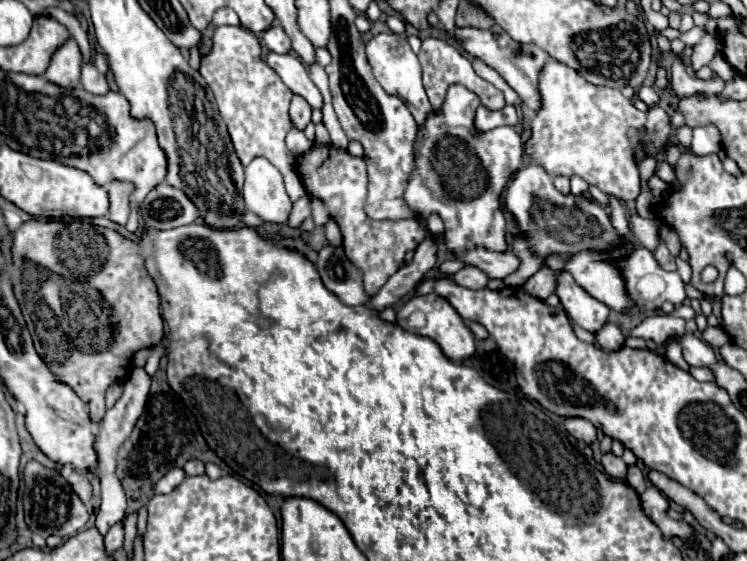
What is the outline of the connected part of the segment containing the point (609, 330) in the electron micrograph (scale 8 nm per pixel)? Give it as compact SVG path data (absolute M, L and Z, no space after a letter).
M608 322L596 332L596 342L602 346L602 350L616 352L624 346L624 334L620 332L620 328L616 324Z

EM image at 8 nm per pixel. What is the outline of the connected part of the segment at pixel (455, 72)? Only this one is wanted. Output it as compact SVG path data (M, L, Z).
M426 38L426 40L422 42L420 52L418 52L418 60L420 60L422 70L424 70L424 90L426 90L426 94L428 94L428 100L430 100L430 104L432 104L432 110L434 110L434 112L440 112L442 102L444 102L444 98L446 98L446 90L448 90L448 86L452 86L452 84L464 84L464 86L468 86L468 88L480 98L482 106L486 106L488 110L502 110L502 108L506 106L504 94L502 94L498 88L494 88L490 82L482 80L482 78L474 72L470 60L468 60L464 54L460 54L460 50L458 50L454 44L442 40L442 38Z

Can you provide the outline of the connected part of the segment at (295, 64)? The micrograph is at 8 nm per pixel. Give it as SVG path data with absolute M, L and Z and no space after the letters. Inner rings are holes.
M268 52L262 56L262 60L282 78L282 82L294 94L304 96L312 108L322 108L322 96L298 56L280 56L276 52Z

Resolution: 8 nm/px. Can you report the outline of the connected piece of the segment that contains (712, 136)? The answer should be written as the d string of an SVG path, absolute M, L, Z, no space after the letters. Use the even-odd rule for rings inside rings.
M704 124L704 126L696 126L694 128L694 138L692 138L692 146L690 150L696 156L708 156L718 152L720 146L720 132L714 124Z

